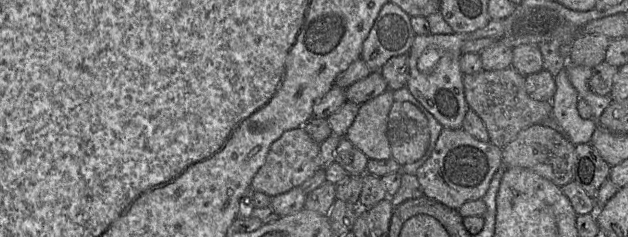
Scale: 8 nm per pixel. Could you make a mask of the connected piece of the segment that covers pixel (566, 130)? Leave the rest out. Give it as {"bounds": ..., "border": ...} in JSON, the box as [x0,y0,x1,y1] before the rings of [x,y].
{"bounds":[551,68,598,146],"border":[[[566,68],[555,77],[555,82],[556,92],[551,100],[555,124],[575,146],[590,143],[598,122],[580,117],[577,107],[579,96],[568,78]]]}

